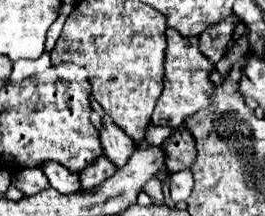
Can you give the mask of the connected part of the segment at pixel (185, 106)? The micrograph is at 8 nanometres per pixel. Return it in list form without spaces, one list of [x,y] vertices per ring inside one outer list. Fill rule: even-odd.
[[[167,29],[167,51],[165,51],[165,77],[163,77],[163,93],[153,111],[153,125],[179,127],[185,117],[193,115],[199,109],[209,105],[209,97],[213,93],[213,83],[209,81],[211,63],[201,55],[197,37],[183,39],[175,29]]]

